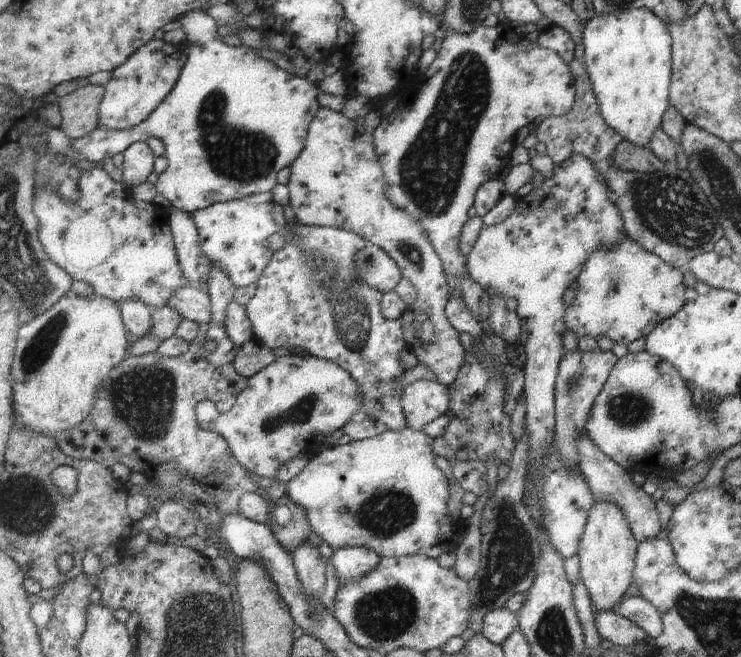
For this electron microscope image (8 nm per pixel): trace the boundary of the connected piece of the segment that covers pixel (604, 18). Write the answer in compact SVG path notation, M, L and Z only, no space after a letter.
M647 8L593 13L582 28L583 54L581 64L585 68L593 95L599 104L599 114L609 128L613 128L623 140L635 146L647 147L655 130L660 129L661 116L668 108L669 76L671 76L671 44L667 24Z

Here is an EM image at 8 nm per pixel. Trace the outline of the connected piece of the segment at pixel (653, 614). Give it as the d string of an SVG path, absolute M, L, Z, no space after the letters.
M625 594L619 603L615 604L612 612L625 617L637 628L641 628L651 639L659 637L662 632L662 624L657 610L639 595L632 597Z

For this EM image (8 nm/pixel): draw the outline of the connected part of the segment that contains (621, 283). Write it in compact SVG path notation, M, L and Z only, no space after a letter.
M627 236L615 246L615 248L607 248L607 246L599 246L597 250L593 250L585 262L583 268L579 270L579 274L575 276L577 289L573 289L575 296L573 304L565 306L565 316L563 322L575 334L578 339L582 336L596 338L605 336L613 343L629 345L638 339L643 339L661 320L673 316L683 306L683 280L682 274L677 268L668 266L656 255L650 254L642 250L640 246L630 240Z

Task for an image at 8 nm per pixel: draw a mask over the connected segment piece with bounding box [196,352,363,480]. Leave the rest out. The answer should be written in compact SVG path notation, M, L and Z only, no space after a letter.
M291 352L288 356L278 357L273 364L249 379L247 386L230 412L221 414L219 408L210 401L200 403L196 408L199 425L203 429L220 433L230 445L236 460L249 473L274 480L281 466L285 466L289 460L306 452L309 454L319 452L319 448L327 442L327 438L333 432L343 429L363 402L359 384L346 369L335 362L311 354L305 356Z

